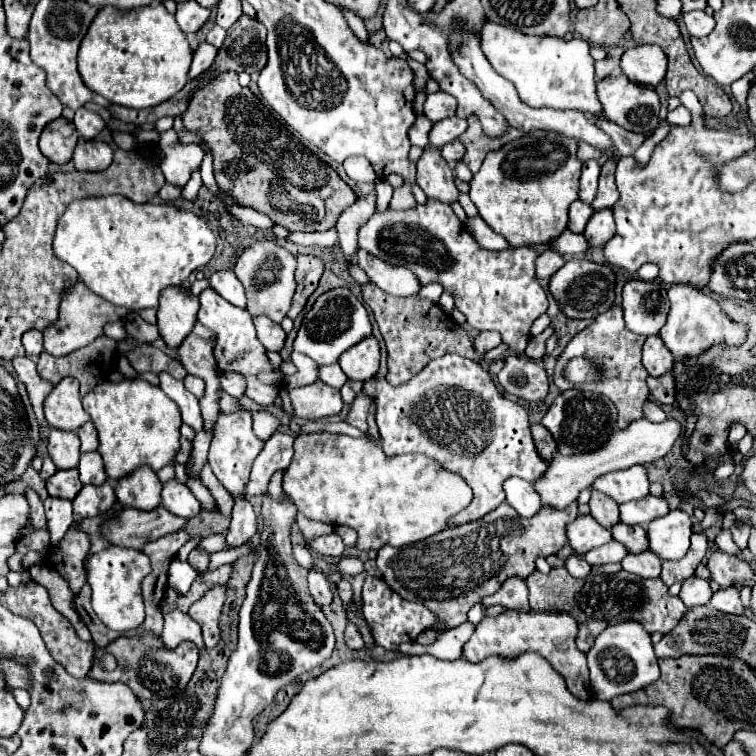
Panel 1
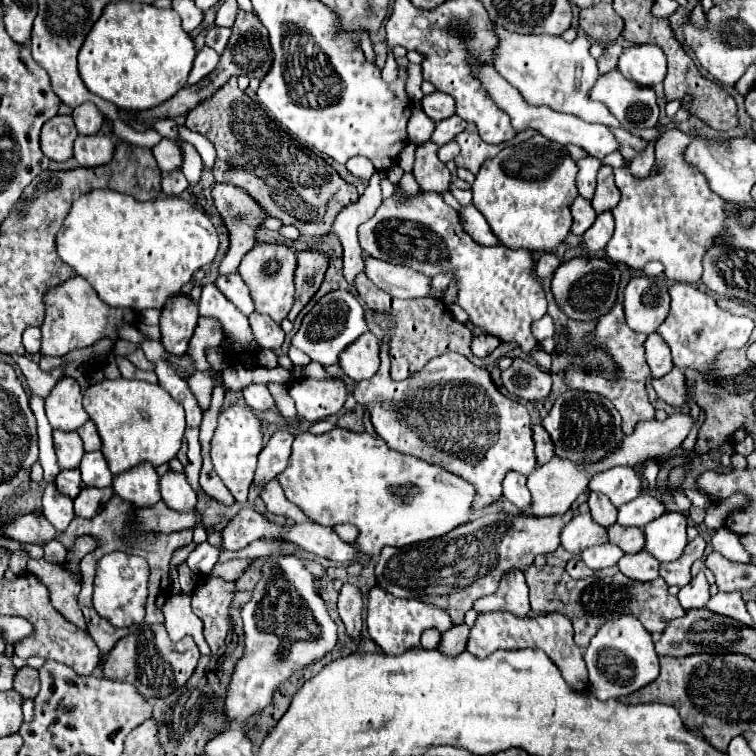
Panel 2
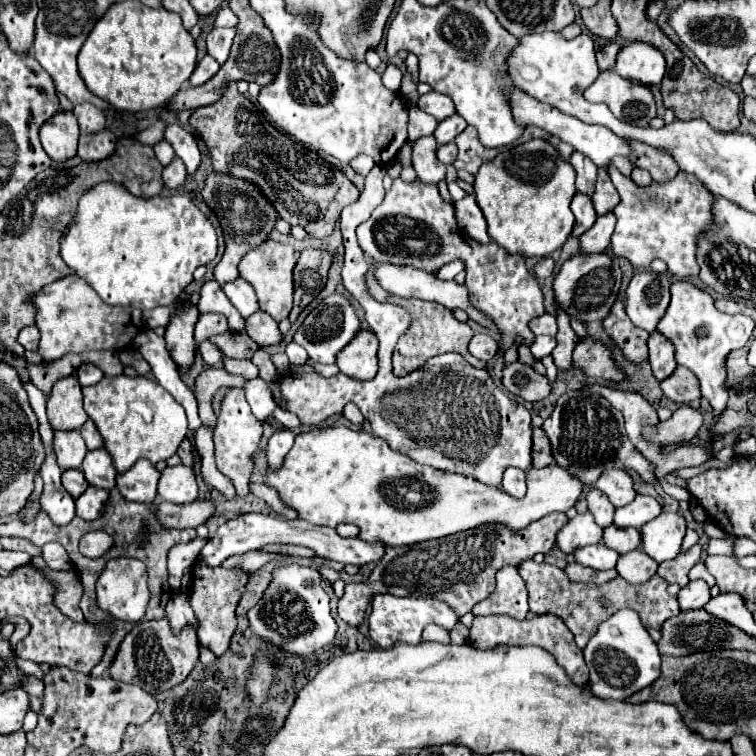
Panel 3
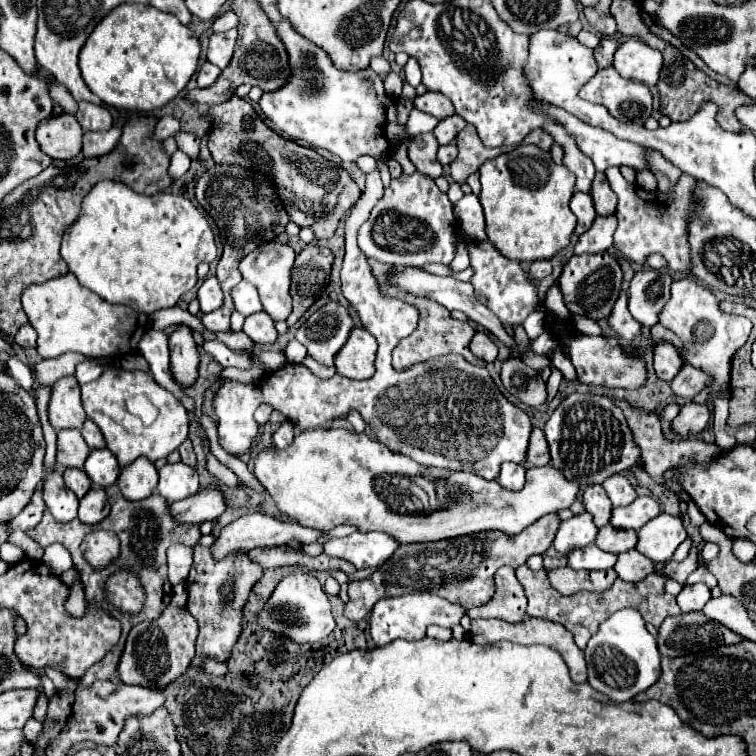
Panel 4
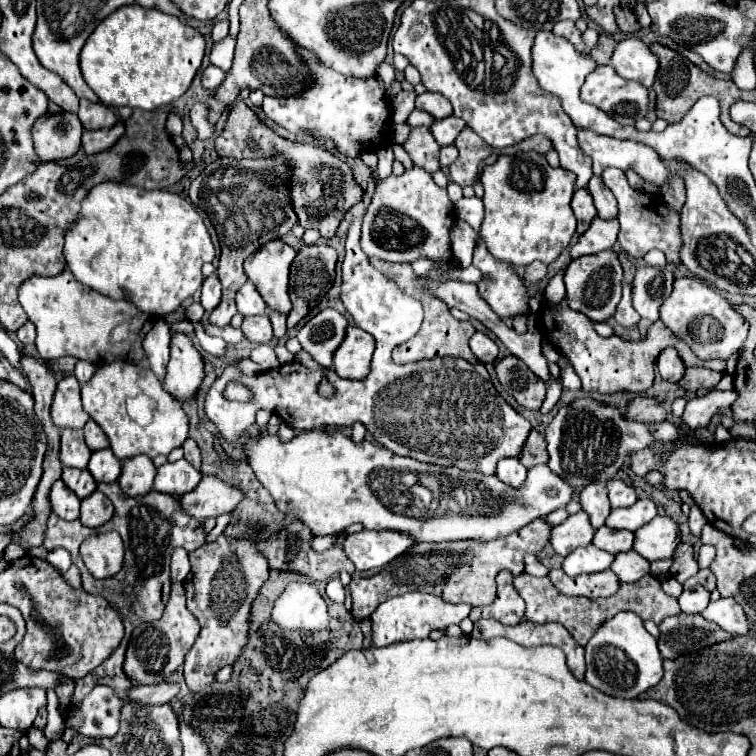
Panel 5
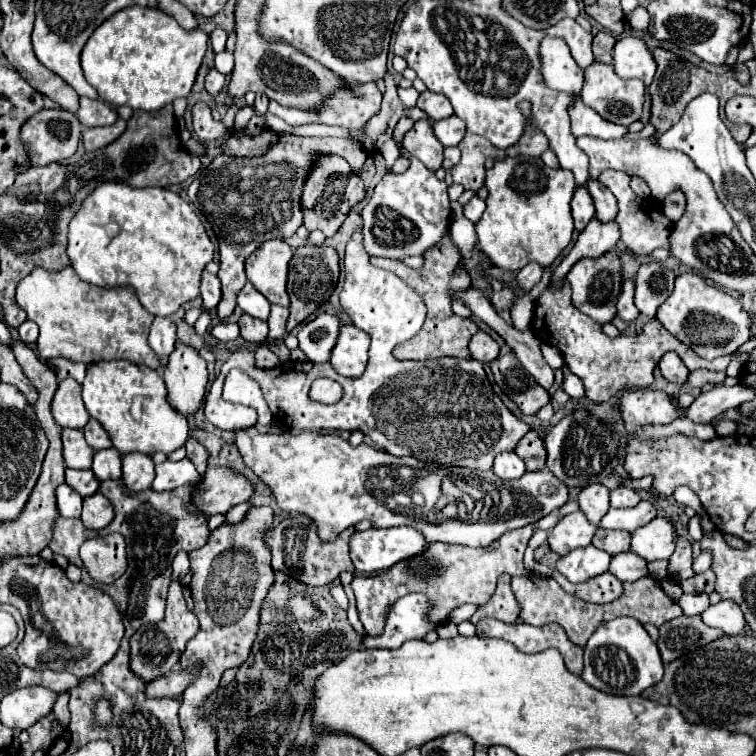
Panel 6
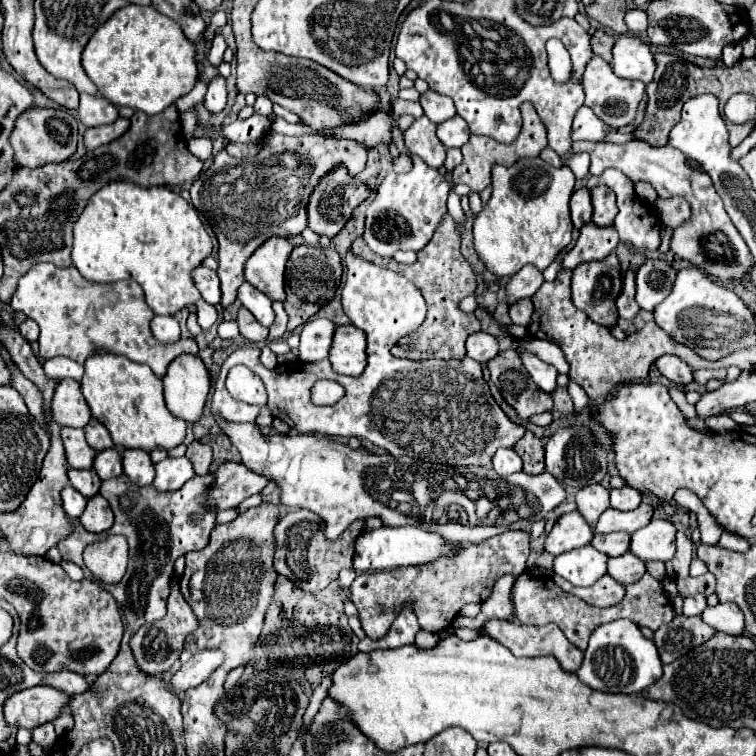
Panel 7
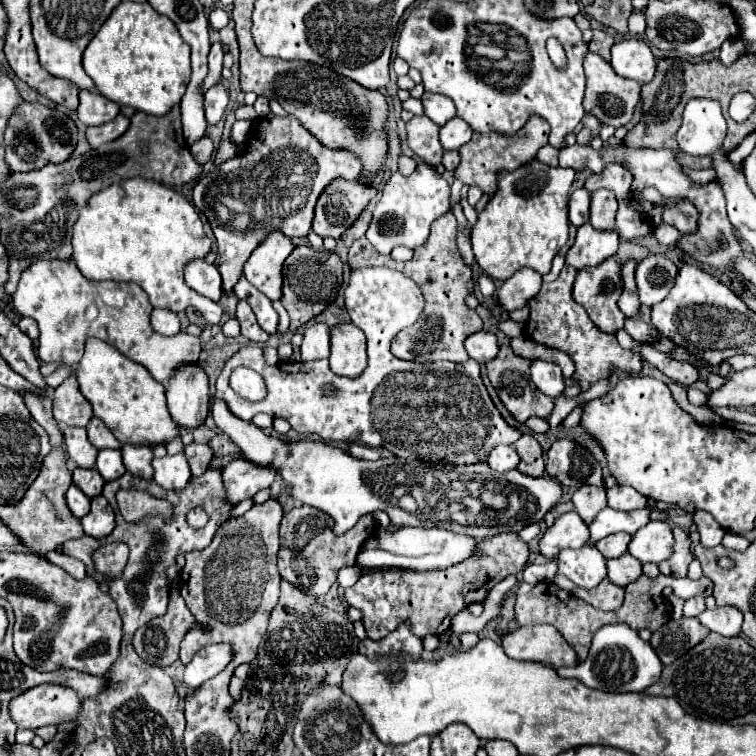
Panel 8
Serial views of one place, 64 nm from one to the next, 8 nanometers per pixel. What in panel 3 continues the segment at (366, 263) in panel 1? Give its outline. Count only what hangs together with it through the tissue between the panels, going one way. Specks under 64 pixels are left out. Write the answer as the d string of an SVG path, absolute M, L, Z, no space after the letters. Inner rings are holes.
M376 264L374 276L376 276L378 284L380 284L386 292L390 292L390 294L394 294L394 296L420 298L420 300L434 300L434 302L438 302L438 304L442 304L442 306L446 306L446 308L450 308L450 310L462 308L462 310L468 312L468 316L470 316L474 322L478 322L478 324L482 324L482 326L486 326L486 328L492 330L492 326L488 326L488 318L486 318L486 320L480 318L480 314L476 314L476 310L472 310L472 306L468 306L468 292L464 290L464 286L460 286L460 284L456 284L456 282L442 282L442 280L438 280L434 274L428 274L428 272L424 272L424 270L416 270L416 268L412 268L412 266L392 266L392 264Z

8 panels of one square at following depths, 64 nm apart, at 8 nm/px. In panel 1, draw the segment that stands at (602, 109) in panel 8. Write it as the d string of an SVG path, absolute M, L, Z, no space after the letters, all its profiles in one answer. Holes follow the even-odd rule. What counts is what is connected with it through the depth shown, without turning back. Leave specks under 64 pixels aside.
M610 74L604 80L598 80L598 98L602 102L604 108L604 116L612 122L616 122L618 126L632 130L632 132L640 132L640 134L652 134L660 122L658 112L660 112L660 100L655 89L642 88L636 86L634 82L630 82L624 74Z

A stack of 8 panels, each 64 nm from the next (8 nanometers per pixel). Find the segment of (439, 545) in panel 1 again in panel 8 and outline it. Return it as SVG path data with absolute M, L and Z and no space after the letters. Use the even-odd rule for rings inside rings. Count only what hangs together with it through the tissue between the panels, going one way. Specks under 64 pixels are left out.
M506 532L506 534L498 534L494 538L482 538L476 546L476 552L466 558L464 562L458 562L454 566L448 568L440 568L440 570L428 570L428 572L416 572L416 570L370 570L364 572L358 582L346 590L346 602L354 608L358 608L362 612L362 622L366 628L366 634L370 640L380 640L386 634L390 634L400 622L410 620L412 622L412 632L418 638L424 638L426 634L444 634L450 628L450 620L452 616L456 616L460 612L460 594L464 600L464 606L472 604L472 602L484 602L486 594L490 592L490 588L500 582L502 578L506 578L508 574L520 574L524 570L528 562L528 544L514 532ZM378 602L388 604L388 610L382 610L382 606L376 608Z

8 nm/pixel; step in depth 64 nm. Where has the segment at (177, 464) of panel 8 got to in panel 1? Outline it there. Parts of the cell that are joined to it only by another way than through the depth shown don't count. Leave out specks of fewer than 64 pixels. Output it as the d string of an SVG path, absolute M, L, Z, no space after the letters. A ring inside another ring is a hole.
M178 480L164 484L162 500L164 508L180 518L196 518L200 514L200 502L194 498L190 488L180 484Z

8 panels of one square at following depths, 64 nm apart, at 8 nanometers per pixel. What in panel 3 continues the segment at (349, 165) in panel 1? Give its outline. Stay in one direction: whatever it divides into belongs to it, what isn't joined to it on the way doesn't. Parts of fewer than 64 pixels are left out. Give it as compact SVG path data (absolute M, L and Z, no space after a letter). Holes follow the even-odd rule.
M356 156L356 158L350 162L350 166L352 166L354 172L366 176L366 174L374 168L374 162L372 162L372 158L368 158L368 156Z

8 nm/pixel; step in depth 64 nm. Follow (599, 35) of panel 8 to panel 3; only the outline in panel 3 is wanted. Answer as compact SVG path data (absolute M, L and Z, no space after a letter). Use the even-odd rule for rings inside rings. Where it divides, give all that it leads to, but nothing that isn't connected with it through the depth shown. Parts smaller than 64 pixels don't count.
M608 42L604 44L598 52L596 52L596 58L598 58L598 68L604 72L604 70L612 70L614 64L616 64L616 56L620 52L620 44L618 42Z

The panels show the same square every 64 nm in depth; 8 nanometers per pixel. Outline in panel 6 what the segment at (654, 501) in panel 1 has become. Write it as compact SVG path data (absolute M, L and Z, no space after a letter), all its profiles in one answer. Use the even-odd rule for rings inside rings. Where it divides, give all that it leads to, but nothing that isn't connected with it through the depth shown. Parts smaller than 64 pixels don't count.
M638 502L632 508L610 508L608 514L602 518L600 528L606 530L626 530L626 532L634 532L636 528L648 524L652 518L656 518L656 508L652 502Z

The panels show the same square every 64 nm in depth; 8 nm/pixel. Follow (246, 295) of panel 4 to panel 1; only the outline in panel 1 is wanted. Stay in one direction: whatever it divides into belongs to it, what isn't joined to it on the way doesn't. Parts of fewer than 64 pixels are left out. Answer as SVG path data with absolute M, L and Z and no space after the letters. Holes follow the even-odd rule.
M216 270L210 276L210 288L216 290L224 300L238 308L246 308L246 298L244 298L244 286L236 278L232 270Z

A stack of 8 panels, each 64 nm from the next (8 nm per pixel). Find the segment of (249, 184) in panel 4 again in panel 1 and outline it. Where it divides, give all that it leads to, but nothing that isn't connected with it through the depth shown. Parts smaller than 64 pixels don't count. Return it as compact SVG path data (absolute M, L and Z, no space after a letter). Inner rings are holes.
M198 322L188 334L188 338L184 338L176 350L178 362L186 368L186 372L206 382L206 392L204 392L204 398L200 400L200 408L208 426L214 426L214 420L218 418L216 398L220 388L220 372L212 362L212 350L214 350L212 332L204 330L204 326L200 326Z

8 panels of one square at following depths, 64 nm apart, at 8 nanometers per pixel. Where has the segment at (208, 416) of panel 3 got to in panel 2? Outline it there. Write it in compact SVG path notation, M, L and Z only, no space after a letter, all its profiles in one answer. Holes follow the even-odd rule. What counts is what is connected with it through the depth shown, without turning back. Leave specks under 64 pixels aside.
M194 372L188 378L188 386L190 386L192 394L196 396L196 400L198 400L198 404L200 404L202 410L208 406L208 400L210 400L210 392L212 392L212 384L210 382L214 382L210 374L196 374Z

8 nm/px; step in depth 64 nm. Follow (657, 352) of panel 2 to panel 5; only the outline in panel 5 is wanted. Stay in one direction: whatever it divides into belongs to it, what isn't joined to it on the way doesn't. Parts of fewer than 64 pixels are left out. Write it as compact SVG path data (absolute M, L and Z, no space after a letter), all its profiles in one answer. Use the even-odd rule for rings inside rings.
M666 348L658 354L658 360L656 360L656 366L658 366L658 372L660 376L666 380L666 382L678 382L684 374L684 362L682 358L676 354L676 348Z

